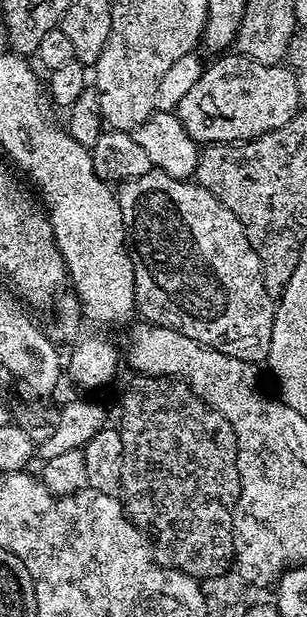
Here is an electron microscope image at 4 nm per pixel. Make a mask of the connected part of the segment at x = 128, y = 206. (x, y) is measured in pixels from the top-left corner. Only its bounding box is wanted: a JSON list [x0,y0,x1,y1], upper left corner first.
[117,171,276,362]

